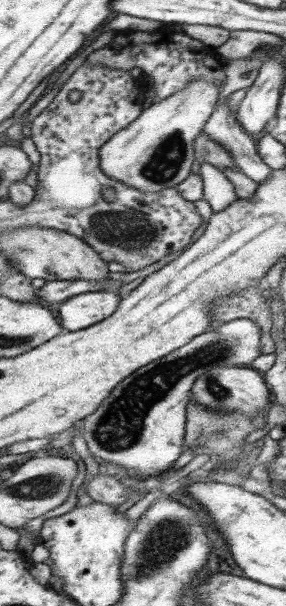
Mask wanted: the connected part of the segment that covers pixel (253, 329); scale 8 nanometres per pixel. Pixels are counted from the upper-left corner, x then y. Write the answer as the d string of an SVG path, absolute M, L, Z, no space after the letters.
M236 319L215 329L211 333L203 333L183 348L169 356L161 357L149 365L138 369L125 379L111 393L104 404L83 421L84 438L88 443L88 451L105 461L107 468L115 465L123 470L133 469L138 477L151 477L163 471L172 470L172 466L186 450L186 432L188 429L188 405L191 402L192 390L203 374L213 367L251 367L255 359L263 355L261 351L263 331L255 321Z

